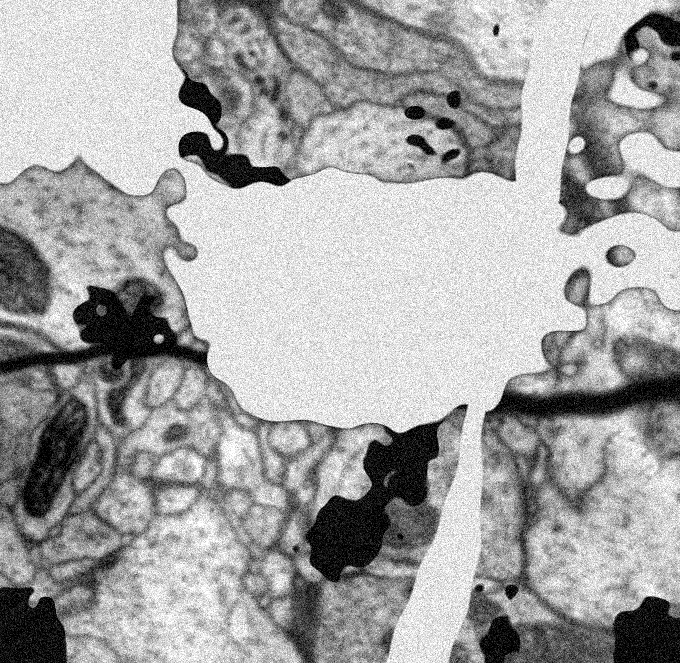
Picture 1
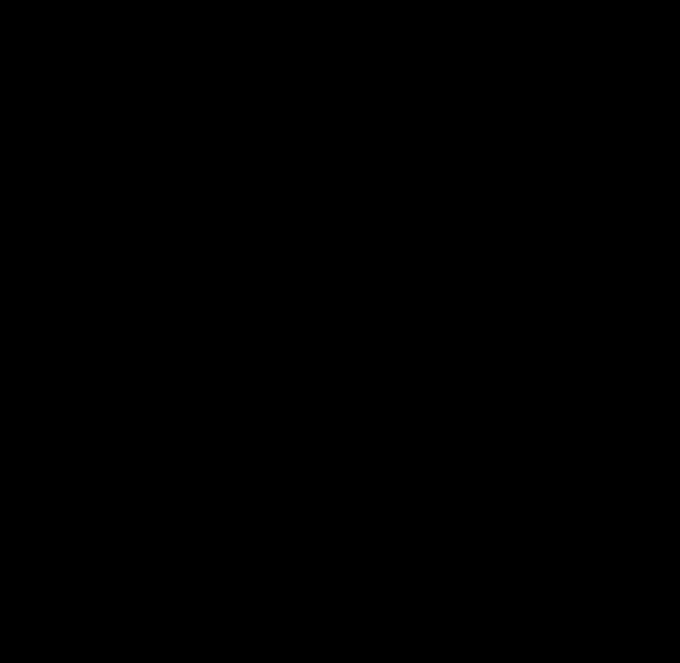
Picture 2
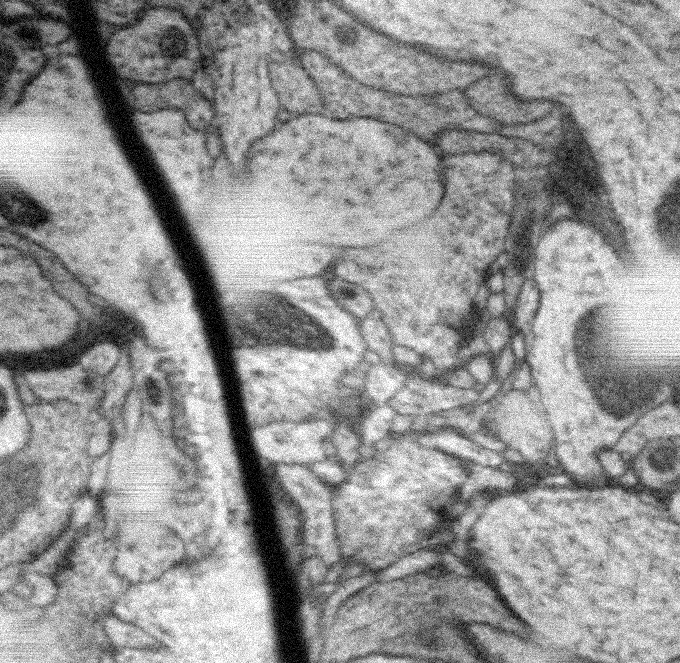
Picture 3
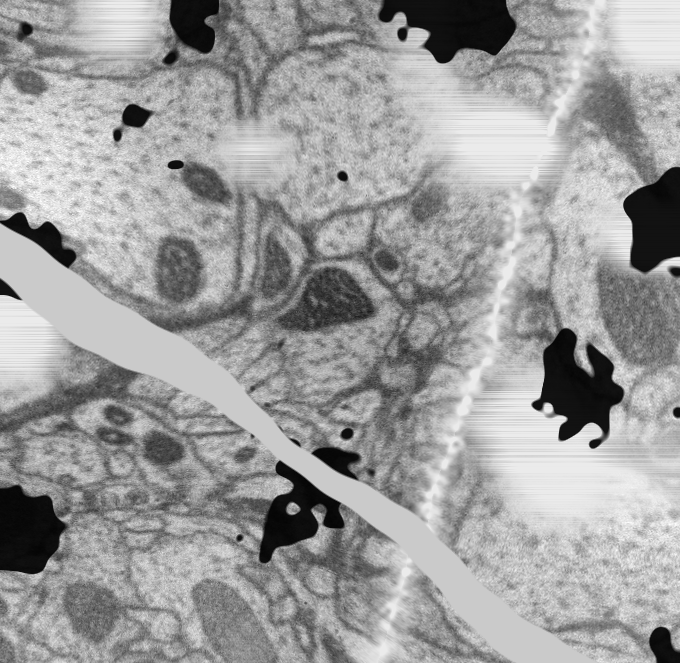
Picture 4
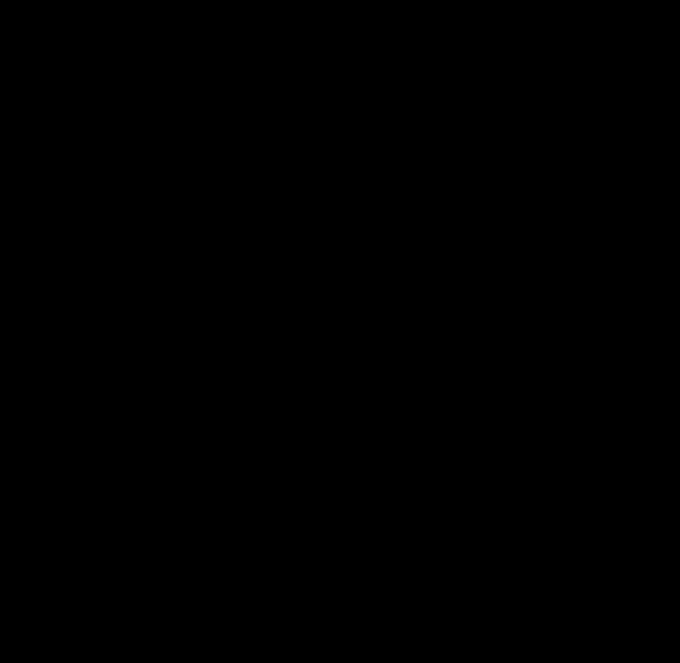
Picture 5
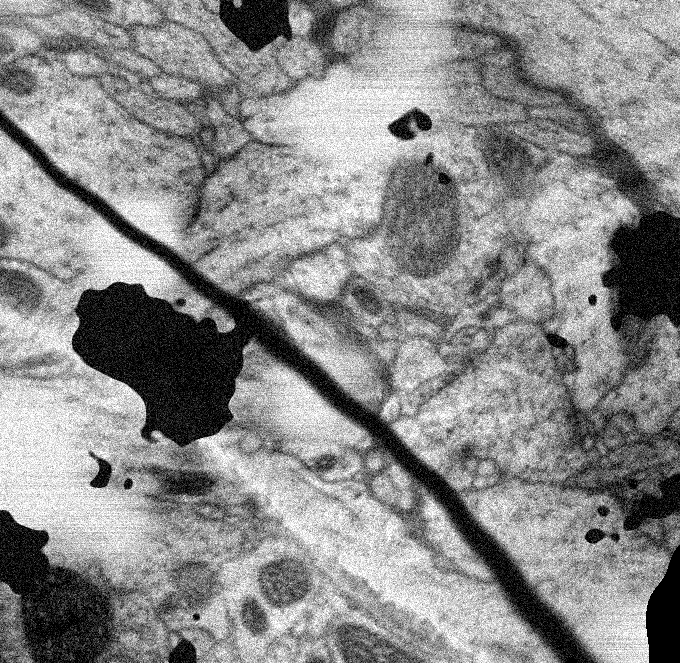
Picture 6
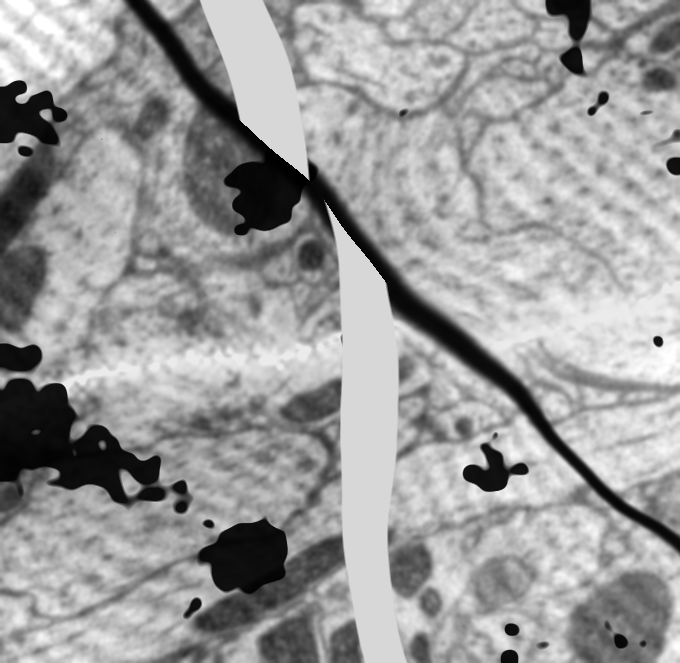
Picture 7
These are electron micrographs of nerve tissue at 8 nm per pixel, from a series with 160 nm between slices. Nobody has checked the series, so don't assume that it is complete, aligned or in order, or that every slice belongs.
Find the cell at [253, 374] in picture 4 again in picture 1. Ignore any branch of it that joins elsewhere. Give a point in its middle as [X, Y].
[165, 381]

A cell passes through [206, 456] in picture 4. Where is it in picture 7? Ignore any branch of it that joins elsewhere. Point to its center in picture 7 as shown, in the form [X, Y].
[471, 417]

